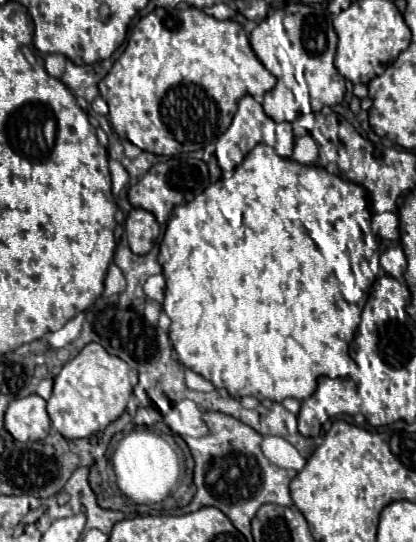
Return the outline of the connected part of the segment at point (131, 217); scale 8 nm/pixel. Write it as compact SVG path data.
M132 209L126 217L126 235L130 249L136 255L146 255L154 247L154 241L158 239L160 227L152 213L144 209Z

